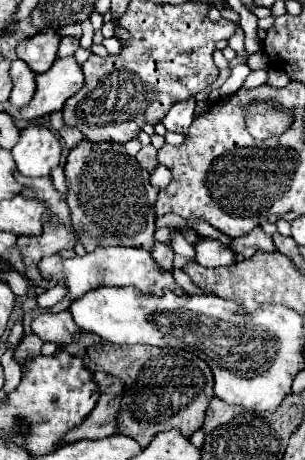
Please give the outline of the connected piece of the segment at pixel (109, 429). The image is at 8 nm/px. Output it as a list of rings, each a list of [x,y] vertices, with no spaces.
[[[94,373],[94,379],[100,387],[100,399],[94,407],[94,411],[88,415],[88,419],[68,431],[66,441],[80,441],[80,439],[104,439],[110,435],[116,435],[118,427],[118,409],[120,409],[120,395],[124,389],[124,383],[120,379],[108,375],[108,373]]]

